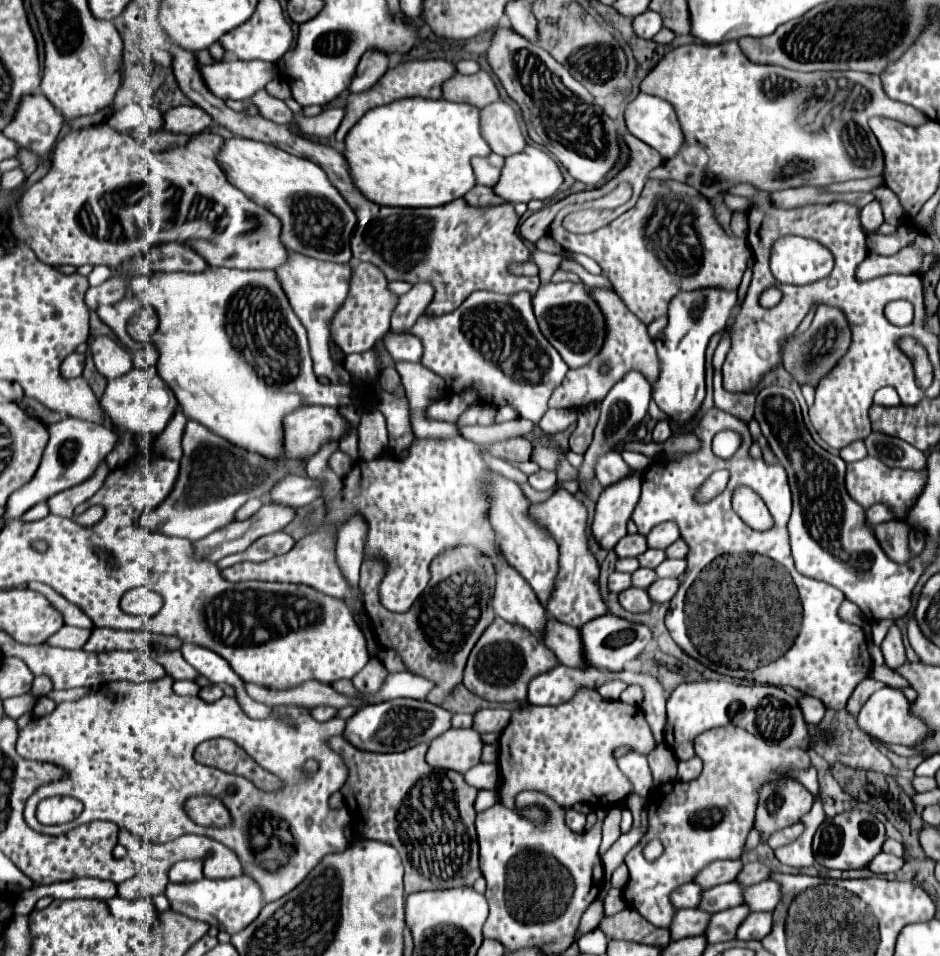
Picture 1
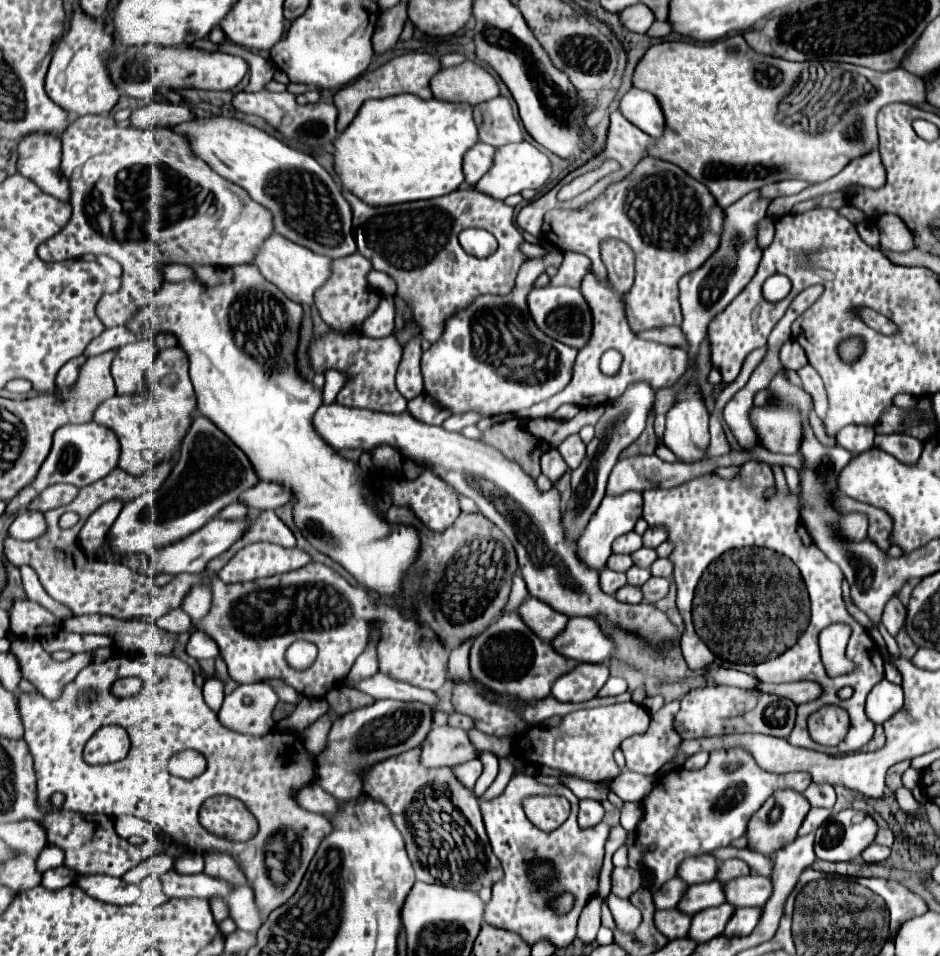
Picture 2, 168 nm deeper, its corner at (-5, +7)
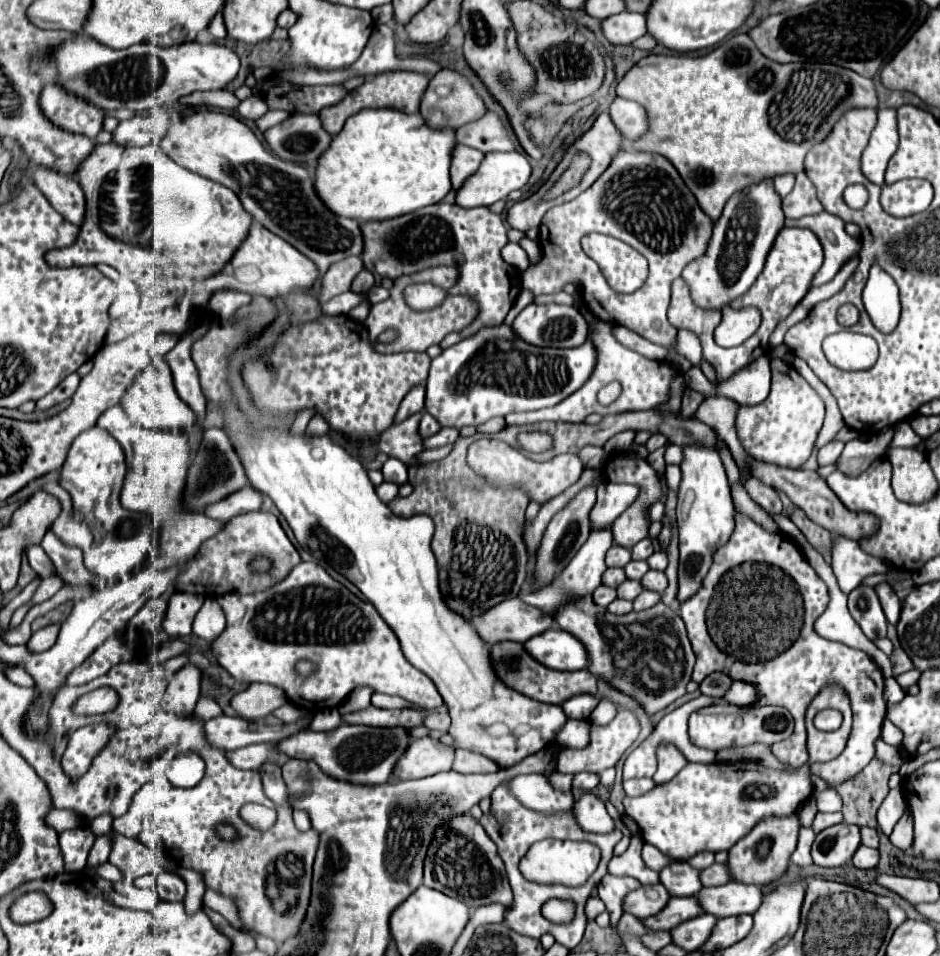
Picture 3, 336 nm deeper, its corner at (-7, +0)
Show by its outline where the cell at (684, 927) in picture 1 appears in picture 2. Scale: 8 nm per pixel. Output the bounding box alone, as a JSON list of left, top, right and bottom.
[655,908,691,940]

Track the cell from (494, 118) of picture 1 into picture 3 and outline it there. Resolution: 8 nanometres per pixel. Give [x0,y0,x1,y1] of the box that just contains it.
[455,113,515,153]

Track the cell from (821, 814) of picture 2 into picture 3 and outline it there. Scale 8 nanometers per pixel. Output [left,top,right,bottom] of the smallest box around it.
[813,811,843,833]

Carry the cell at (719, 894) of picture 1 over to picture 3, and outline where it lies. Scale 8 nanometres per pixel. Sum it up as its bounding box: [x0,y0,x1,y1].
[641,897,703,931]

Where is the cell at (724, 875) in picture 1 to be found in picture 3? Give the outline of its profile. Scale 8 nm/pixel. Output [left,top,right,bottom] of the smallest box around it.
[659,861,701,897]

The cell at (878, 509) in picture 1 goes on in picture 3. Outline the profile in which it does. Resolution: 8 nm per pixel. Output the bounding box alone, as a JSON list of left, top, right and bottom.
[833,537,889,593]

